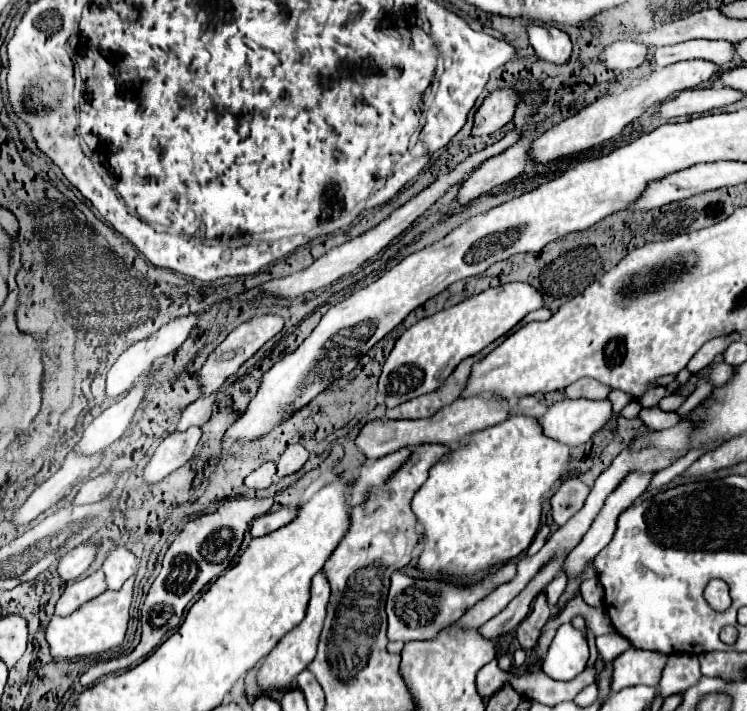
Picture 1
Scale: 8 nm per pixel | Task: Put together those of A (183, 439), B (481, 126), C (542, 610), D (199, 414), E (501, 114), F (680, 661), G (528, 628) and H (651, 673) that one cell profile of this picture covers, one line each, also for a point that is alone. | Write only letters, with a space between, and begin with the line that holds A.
A
B E
C G
D
F
H

